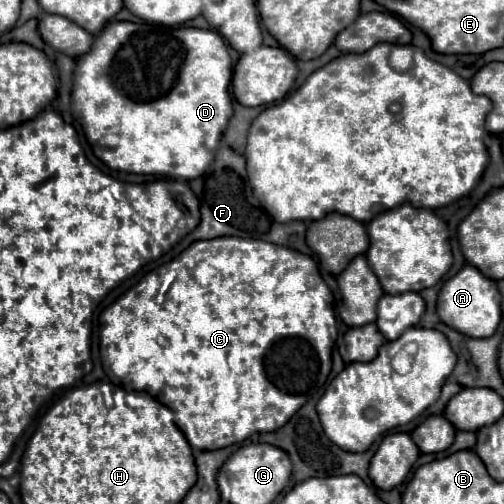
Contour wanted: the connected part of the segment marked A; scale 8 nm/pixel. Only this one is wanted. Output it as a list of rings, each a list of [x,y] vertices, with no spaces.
[[[465,264],[439,290],[437,314],[441,322],[471,338],[489,338],[495,334],[501,320],[501,294],[491,278],[485,278],[475,266]]]

